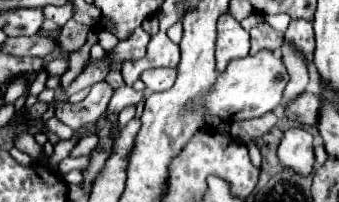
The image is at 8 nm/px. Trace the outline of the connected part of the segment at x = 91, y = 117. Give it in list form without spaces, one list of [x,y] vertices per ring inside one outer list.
[[[98,82],[92,86],[90,94],[76,104],[68,100],[56,100],[55,92],[51,89],[44,89],[38,96],[38,100],[52,103],[54,114],[62,116],[62,120],[76,130],[88,122],[94,122],[108,108],[112,92],[114,90],[108,82]]]

